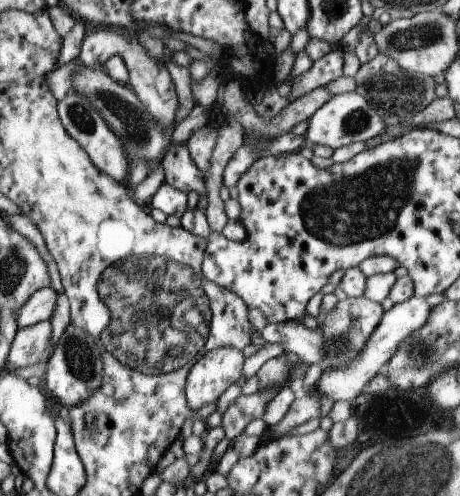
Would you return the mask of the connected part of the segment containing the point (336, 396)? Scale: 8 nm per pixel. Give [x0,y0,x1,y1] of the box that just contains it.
[315,294,430,403]

